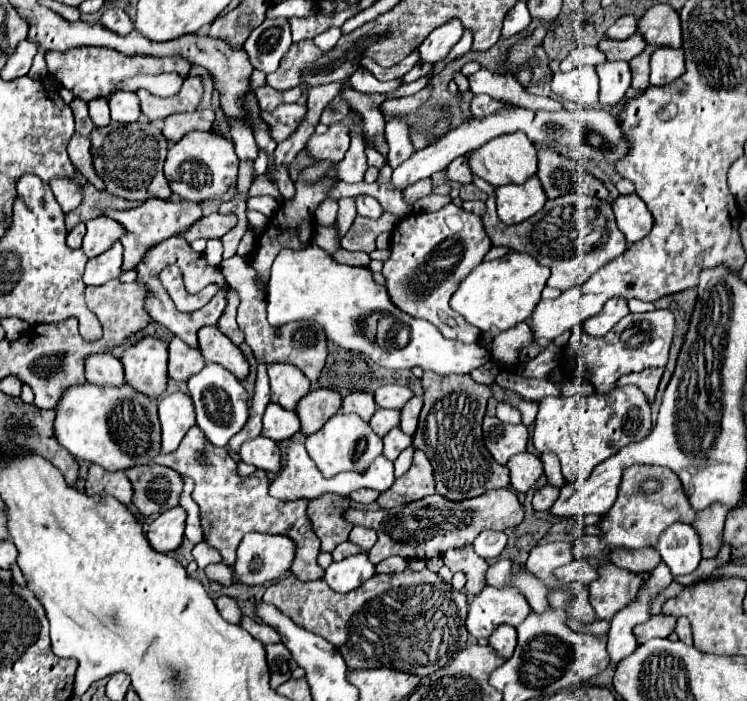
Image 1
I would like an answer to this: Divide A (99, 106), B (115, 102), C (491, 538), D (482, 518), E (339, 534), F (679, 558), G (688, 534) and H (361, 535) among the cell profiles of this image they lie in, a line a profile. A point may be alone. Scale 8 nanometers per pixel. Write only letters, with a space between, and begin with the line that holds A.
A
B
C
D
E
F G
H

